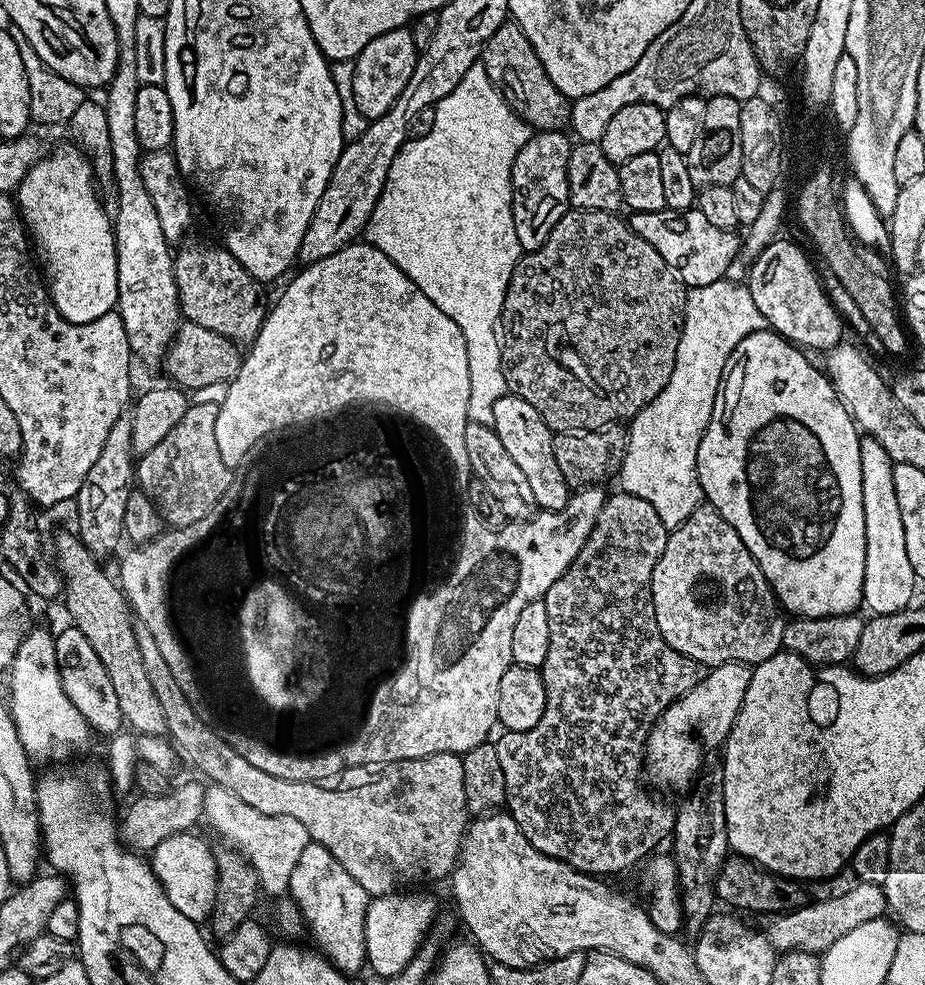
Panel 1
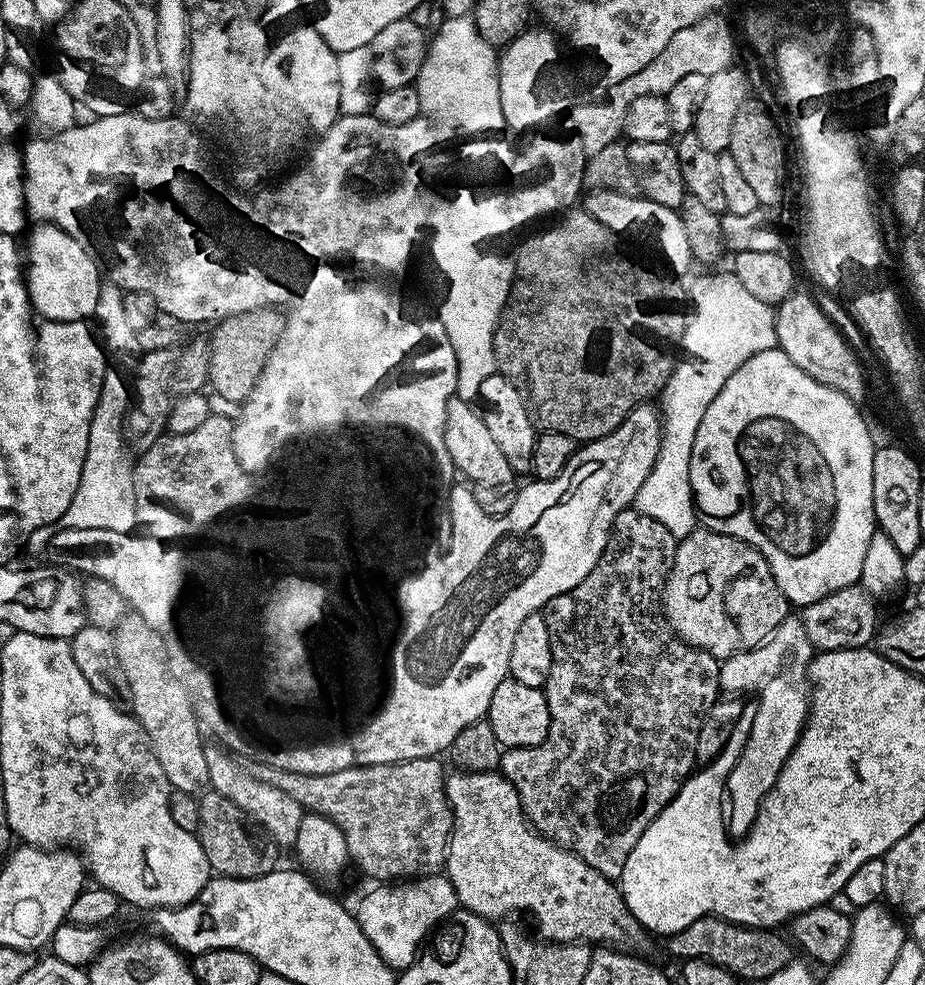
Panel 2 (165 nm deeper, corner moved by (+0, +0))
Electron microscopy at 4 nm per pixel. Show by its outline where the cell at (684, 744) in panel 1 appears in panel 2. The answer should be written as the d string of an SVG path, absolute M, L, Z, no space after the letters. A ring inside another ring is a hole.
M789 614L778 630L756 648L727 657L720 665L720 686L725 693L760 691L764 705L756 708L756 717L748 740L726 789L726 827L729 837L743 838L754 826L760 813L760 804L772 795L778 774L796 748L800 731L808 719L811 684L807 680L808 665L812 663L814 649L806 635L804 624L797 615Z

